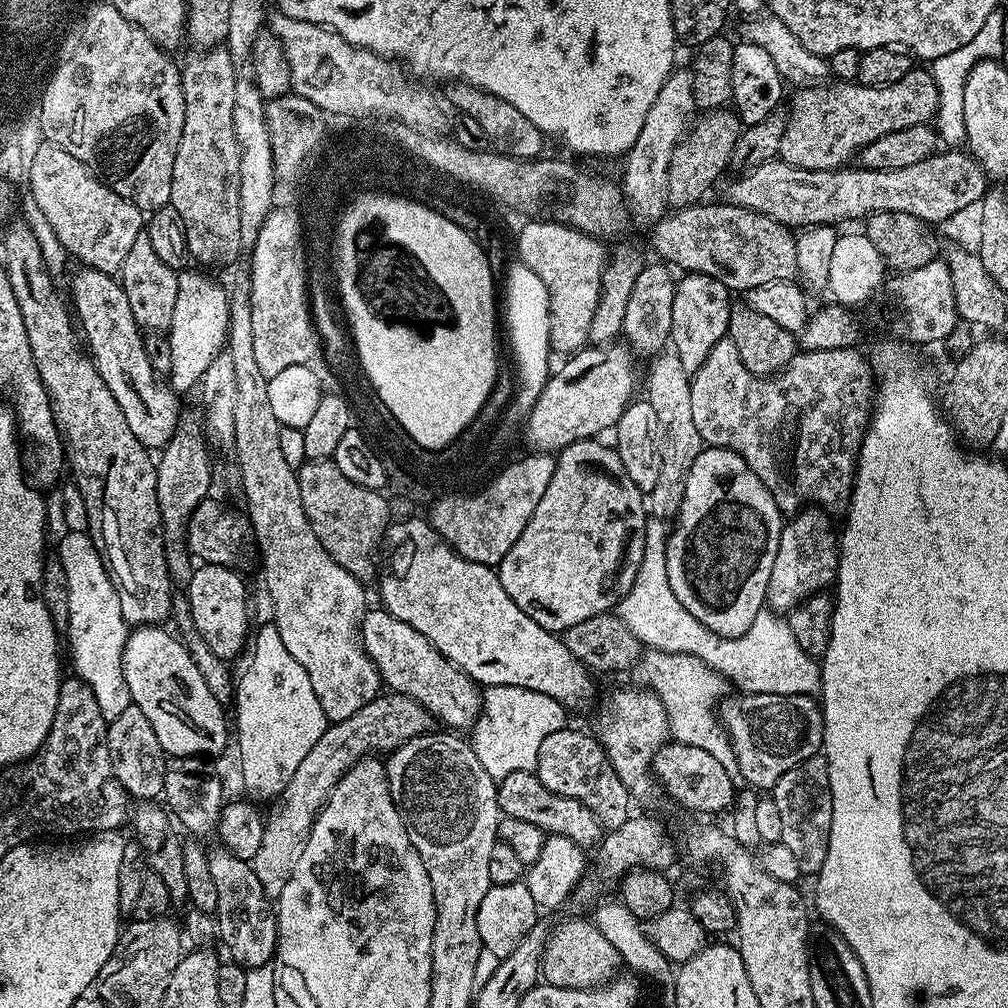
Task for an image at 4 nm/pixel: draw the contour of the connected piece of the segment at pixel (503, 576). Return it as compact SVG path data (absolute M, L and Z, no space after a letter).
M599 439L579 440L560 449L556 456L554 478L546 486L546 494L535 508L526 530L510 546L506 558L498 566L502 590L514 598L514 602L538 626L547 632L563 634L570 626L586 622L586 618L603 616L613 607L612 591L620 576L620 567L628 556L628 548L643 545L644 531L649 517L646 515L646 496L630 482L622 458L618 458L615 447L599 444Z

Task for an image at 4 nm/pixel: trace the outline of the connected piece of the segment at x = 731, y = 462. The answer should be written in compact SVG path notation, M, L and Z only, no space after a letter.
M705 447L698 454L698 458L694 458L694 466L690 466L680 513L674 517L674 523L668 533L666 578L670 578L670 590L674 590L674 598L678 598L678 602L682 602L682 606L686 606L686 610L690 610L690 614L694 614L694 618L698 618L698 622L702 622L707 628L717 632L718 635L741 636L746 634L746 630L750 630L750 622L754 622L754 618L765 607L768 598L770 570L774 570L774 554L778 554L781 527L782 513L780 508L774 502L770 490L766 490L766 486L760 481L758 474L754 474L754 470L750 470L750 466L746 466L744 459L729 448Z

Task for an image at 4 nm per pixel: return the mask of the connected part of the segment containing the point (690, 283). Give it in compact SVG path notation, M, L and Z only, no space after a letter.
M689 272L681 277L676 280L674 290L674 318L670 347L676 351L679 360L682 361L682 370L691 374L700 369L702 362L706 362L710 350L714 350L718 341L727 337L728 319L734 304L733 301L728 301L730 289L722 282L701 272Z

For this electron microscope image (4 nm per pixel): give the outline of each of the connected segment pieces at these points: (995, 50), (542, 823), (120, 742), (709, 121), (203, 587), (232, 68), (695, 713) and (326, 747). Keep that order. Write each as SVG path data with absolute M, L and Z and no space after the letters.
M993 14L990 18L986 18L986 26L982 26L982 30L978 30L978 34L974 34L974 38L970 38L970 42L966 42L966 46L958 46L958 50L931 61L930 71L938 86L938 106L934 117L934 127L937 137L943 143L945 140L948 143L945 145L949 149L959 149L966 141L966 122L962 114L962 94L970 70L980 60L1003 57L1003 52L1004 20L1000 17L1000 14Z
M535 771L515 772L505 780L499 781L496 786L496 797L501 813L505 817L533 823L545 834L570 838L570 842L574 842L582 849L595 849L602 839L600 819L582 802L546 790L546 786L542 786Z
M131 706L108 724L107 741L112 769L125 792L140 802L155 801L164 791L166 753L162 742L158 742L158 734L154 734L150 718L140 708Z
M727 107L705 111L689 127L670 158L666 200L673 209L689 207L703 197L700 195L719 178L720 171L731 162L732 151L740 144L741 131L740 117Z
M201 563L199 567L193 571L192 575L188 577L186 581L186 587L188 587L188 592L186 592L186 599L189 602L189 610L192 612L193 622L196 623L196 629L200 632L202 639L208 644L211 651L214 652L217 656L220 656L225 662L231 661L231 656L236 656L244 648L244 639L249 639L250 628L248 632L248 596L244 593L244 580L242 577L236 573L236 570L233 570L229 565L226 564L205 564Z
M209 47L196 53L182 64L180 81L184 95L184 121L178 154L174 154L174 178L170 182L170 207L178 210L188 243L188 256L205 269L224 268L240 256L240 247L246 244L240 213L240 143L234 134L234 98L238 79L237 61L227 47Z
M647 649L641 655L638 661L639 672L639 683L648 687L663 704L671 739L690 746L702 746L702 750L714 754L714 758L718 758L718 762L722 762L728 772L735 773L736 755L727 731L722 730L716 709L718 698L723 694L724 688L726 689L724 678L712 668L706 667L705 663L694 655L656 649Z
M384 692L376 696L350 718L333 721L310 746L310 754L302 758L298 770L294 770L294 778L280 793L272 809L267 809L264 829L262 830L262 846L258 846L258 854L250 861L254 874L261 882L262 890L268 898L278 898L286 882L290 882L294 866L302 854L304 839L312 829L316 813L324 807L334 786L347 773L349 768L373 754L391 754L415 736L429 733L434 725L434 717L420 703L408 696L393 692Z

